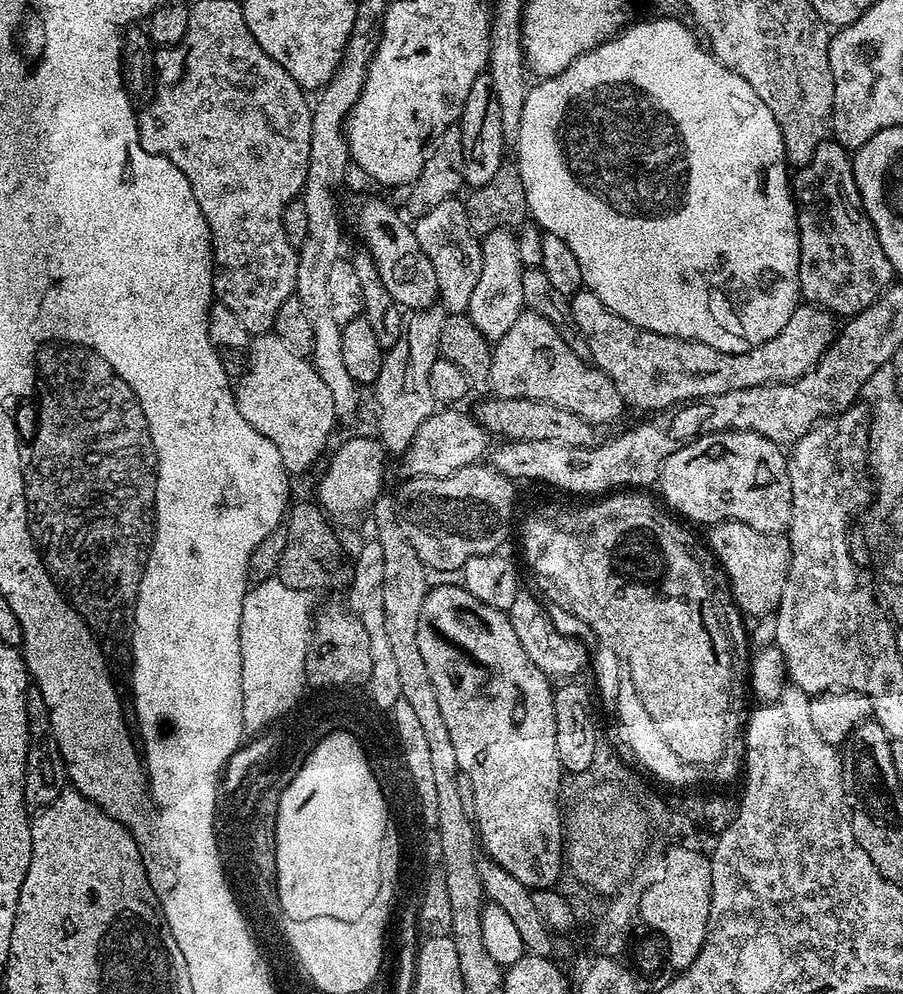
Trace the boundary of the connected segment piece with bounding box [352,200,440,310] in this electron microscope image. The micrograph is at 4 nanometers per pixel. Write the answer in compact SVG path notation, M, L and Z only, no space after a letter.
M364 200L356 208L356 213L352 216L352 228L356 231L356 236L361 240L363 251L368 253L368 257L374 262L378 270L378 278L382 278L382 286L390 290L390 298L400 305L404 310L419 310L433 307L437 303L440 291L438 290L438 278L434 278L434 266L430 266L430 258L422 254L422 246L418 246L415 227L408 224L387 204L384 200Z

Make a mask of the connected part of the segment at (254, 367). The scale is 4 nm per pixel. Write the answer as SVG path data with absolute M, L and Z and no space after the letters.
M274 334L257 335L248 353L248 368L235 381L234 391L242 418L246 418L262 438L270 438L270 442L278 446L282 466L289 474L315 466L336 428L338 417L330 389L305 357L294 354L294 350L288 349L282 338Z

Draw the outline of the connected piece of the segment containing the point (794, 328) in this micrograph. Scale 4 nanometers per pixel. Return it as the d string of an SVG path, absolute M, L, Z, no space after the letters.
M581 290L571 297L576 329L590 346L590 360L618 386L625 405L637 404L648 410L668 410L685 402L726 394L726 390L746 390L750 386L781 384L802 378L818 361L838 331L833 313L815 306L797 306L790 322L762 346L745 352L714 350L697 340L680 340L639 328L610 312L594 293Z

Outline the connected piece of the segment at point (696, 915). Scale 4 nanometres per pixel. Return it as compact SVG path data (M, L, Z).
M672 846L663 860L662 872L668 877L669 883L659 885L654 882L646 887L646 895L642 900L644 911L641 914L647 917L647 927L655 935L664 940L667 948L667 963L673 964L676 970L688 968L698 958L705 938L708 937L708 919L710 918L710 898L712 897L712 862L707 855L695 852L692 848Z

